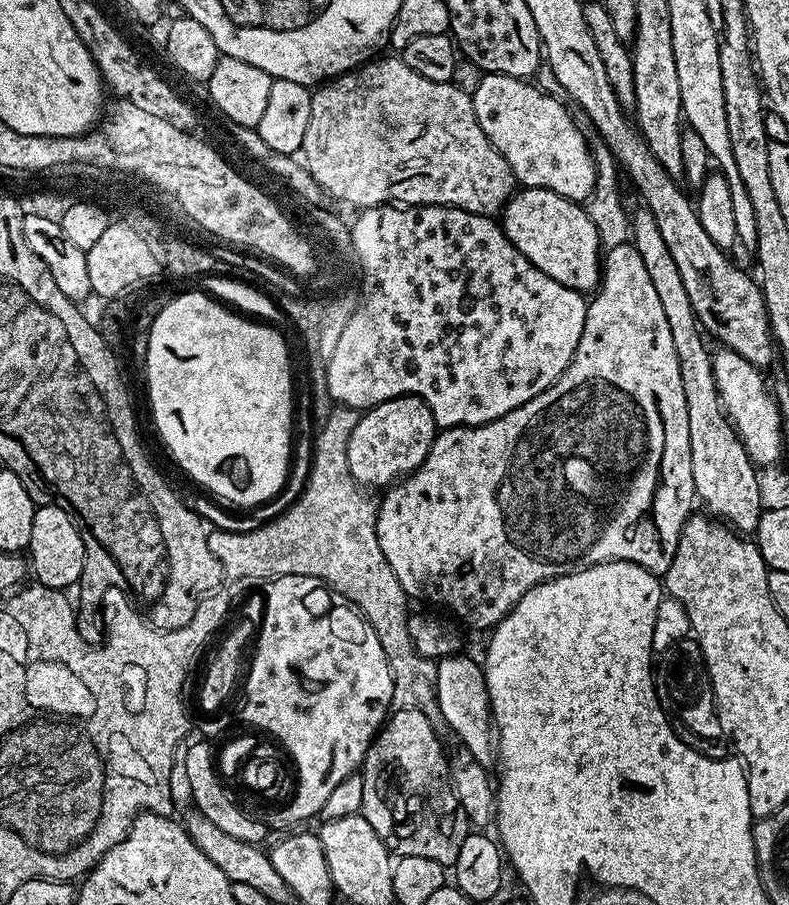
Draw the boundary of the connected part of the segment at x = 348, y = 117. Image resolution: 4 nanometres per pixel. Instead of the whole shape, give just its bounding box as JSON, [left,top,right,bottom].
[302,56,516,214]

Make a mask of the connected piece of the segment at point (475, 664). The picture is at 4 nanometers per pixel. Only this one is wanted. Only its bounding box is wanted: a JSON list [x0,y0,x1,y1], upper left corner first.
[436,654,494,765]

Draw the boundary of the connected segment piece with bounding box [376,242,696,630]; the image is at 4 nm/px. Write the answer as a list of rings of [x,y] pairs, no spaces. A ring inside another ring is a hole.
[[[627,242],[607,249],[602,256],[602,268],[602,279],[595,289],[594,295],[588,300],[586,326],[582,330],[582,338],[578,338],[578,350],[574,350],[574,358],[570,362],[570,366],[566,366],[563,374],[550,387],[542,390],[542,394],[538,394],[534,398],[530,398],[530,402],[526,402],[522,406],[510,410],[510,414],[502,414],[502,418],[494,418],[485,424],[466,424],[459,428],[446,428],[437,431],[436,441],[430,446],[430,450],[426,454],[422,466],[418,466],[415,472],[410,473],[403,480],[391,485],[383,493],[383,496],[385,495],[384,501],[382,499],[379,501],[376,510],[378,546],[382,546],[382,554],[386,554],[386,562],[390,562],[390,570],[394,570],[394,578],[398,578],[405,597],[411,598],[413,601],[415,601],[414,599],[425,600],[428,604],[441,604],[442,607],[449,608],[454,615],[461,616],[470,627],[491,630],[520,601],[522,594],[526,594],[536,584],[540,584],[544,580],[553,580],[559,576],[565,576],[571,572],[577,572],[583,568],[589,568],[595,564],[610,562],[611,560],[634,562],[638,566],[642,566],[646,570],[657,574],[662,574],[666,570],[670,570],[670,562],[678,550],[678,542],[680,541],[684,524],[688,520],[688,517],[693,515],[694,508],[692,508],[692,504],[694,505],[696,494],[694,490],[694,478],[690,474],[690,422],[686,422],[686,394],[682,394],[682,374],[678,366],[678,350],[674,350],[674,337],[670,335],[670,326],[666,323],[666,313],[662,310],[662,301],[658,299],[658,294],[654,291],[654,282],[650,282],[650,274],[646,271],[646,262],[642,262],[642,254],[638,254],[635,244]]]

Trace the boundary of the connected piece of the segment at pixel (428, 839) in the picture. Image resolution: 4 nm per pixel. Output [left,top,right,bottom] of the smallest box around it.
[359,707,470,866]

